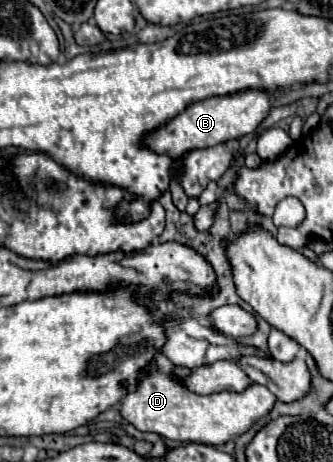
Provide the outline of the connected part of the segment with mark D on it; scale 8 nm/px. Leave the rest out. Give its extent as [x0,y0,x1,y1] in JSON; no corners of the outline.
[120,363,276,445]

